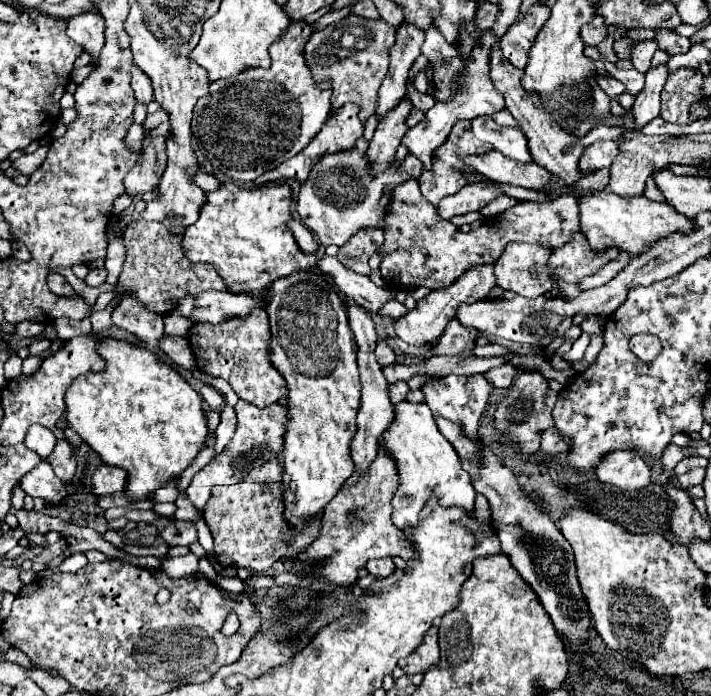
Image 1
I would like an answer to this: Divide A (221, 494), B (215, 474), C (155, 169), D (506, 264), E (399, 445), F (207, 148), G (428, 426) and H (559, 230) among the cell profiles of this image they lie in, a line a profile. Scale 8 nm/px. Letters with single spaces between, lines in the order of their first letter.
A
B
C
D
E G
F
H

